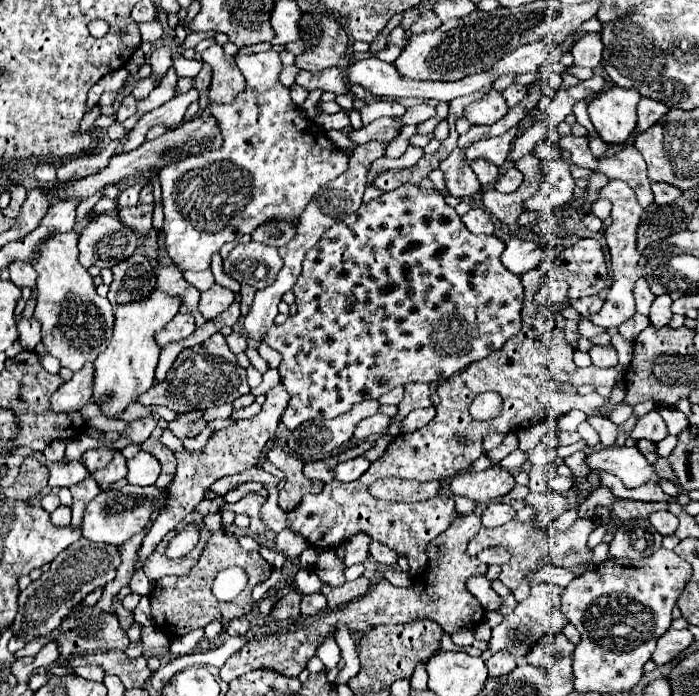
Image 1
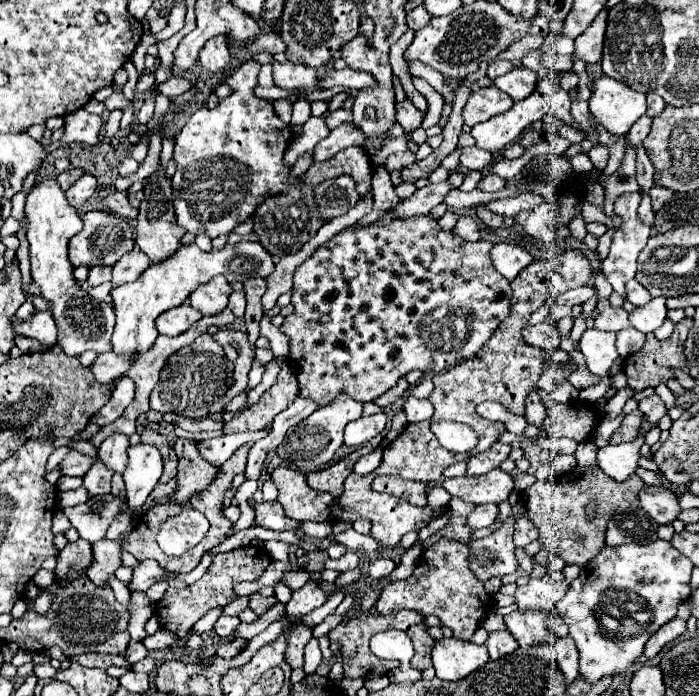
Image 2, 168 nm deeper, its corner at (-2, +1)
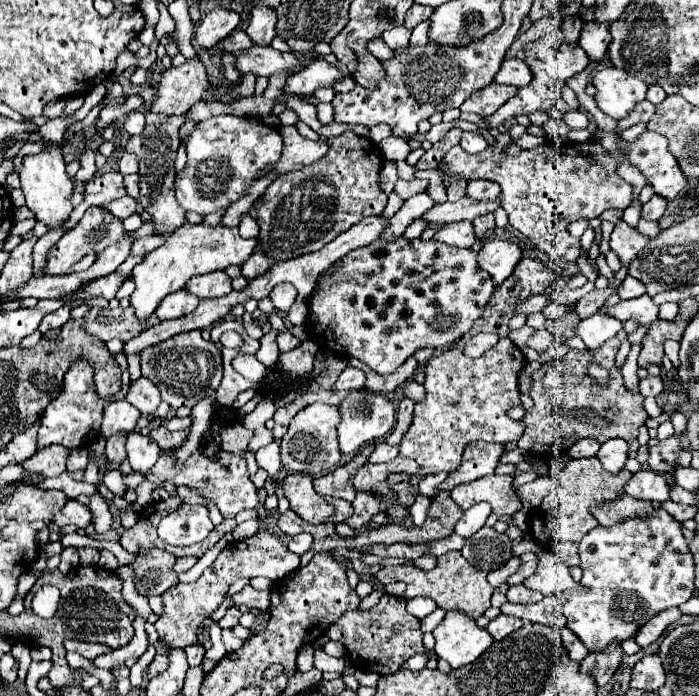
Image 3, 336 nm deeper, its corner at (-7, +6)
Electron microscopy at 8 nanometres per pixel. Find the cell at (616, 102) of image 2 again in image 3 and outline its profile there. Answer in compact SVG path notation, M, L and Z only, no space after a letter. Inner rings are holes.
M613 66L601 68L593 76L593 86L597 88L597 94L595 94L597 106L613 120L627 118L633 106L637 106L637 102L643 102L647 96L645 82Z

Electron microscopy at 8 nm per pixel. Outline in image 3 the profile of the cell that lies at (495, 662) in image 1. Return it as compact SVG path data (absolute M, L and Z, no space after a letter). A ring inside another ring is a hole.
M499 614L495 620L489 622L487 626L487 632L493 636L493 640L503 640L507 638L509 634L513 634L513 630L519 630L521 628L521 620L519 618L513 618L513 616L507 616L507 614Z

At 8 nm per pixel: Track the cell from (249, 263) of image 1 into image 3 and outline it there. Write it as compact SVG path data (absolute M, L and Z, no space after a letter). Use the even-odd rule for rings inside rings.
M185 224L177 228L173 234L167 236L167 242L147 254L143 262L139 262L133 268L133 282L135 282L135 292L131 294L131 306L135 310L135 318L139 322L147 322L149 316L157 310L159 302L177 292L183 290L187 280L205 272L215 272L215 270L225 270L227 266L243 266L249 256L253 254L257 246L255 238L241 238L239 230L227 230L227 228L207 228L205 224Z

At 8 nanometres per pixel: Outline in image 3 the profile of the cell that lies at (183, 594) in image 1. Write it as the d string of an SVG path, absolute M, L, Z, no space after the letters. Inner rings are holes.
M271 532L249 538L249 544L247 544L247 540L227 544L223 548L223 552L217 556L217 560L201 574L201 578L197 582L177 584L163 594L165 614L155 622L159 638L165 640L167 646L177 646L177 648L185 648L189 644L195 644L199 624L225 600L229 586L235 580L253 578L253 576L265 576L269 580L277 580L277 578L283 578L297 568L299 568L299 556L289 552L285 548L285 544Z

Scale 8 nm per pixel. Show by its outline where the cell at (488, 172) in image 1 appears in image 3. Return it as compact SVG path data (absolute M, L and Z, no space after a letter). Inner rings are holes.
M463 132L463 138L461 138L461 148L469 154L479 154L481 150L487 148L487 142L481 134L475 134L475 132Z

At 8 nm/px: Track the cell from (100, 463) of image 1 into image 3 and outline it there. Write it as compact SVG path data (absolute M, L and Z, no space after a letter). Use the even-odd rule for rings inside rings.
M53 444L53 446L47 446L47 448L35 452L23 464L23 468L31 474L41 474L43 478L49 478L49 476L57 476L57 474L65 472L67 458L69 458L69 448Z

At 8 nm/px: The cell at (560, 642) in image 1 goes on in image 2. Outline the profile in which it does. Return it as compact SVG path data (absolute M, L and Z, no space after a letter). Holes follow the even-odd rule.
M514 609L504 615L506 627L516 637L520 647L528 647L532 643L550 641L548 627L544 627L544 615L540 609Z

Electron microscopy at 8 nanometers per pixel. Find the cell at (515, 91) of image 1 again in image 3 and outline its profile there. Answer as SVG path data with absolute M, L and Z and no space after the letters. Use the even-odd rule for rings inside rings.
M519 58L505 60L501 64L501 70L495 76L495 82L511 84L511 86L517 86L517 88L529 86L529 80L533 80L533 74L531 74L529 66L523 60L519 60Z

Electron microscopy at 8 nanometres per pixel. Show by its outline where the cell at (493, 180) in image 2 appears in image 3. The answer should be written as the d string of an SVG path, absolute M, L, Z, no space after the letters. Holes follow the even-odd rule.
M473 180L467 186L467 194L475 200L495 200L501 194L501 188L489 180Z

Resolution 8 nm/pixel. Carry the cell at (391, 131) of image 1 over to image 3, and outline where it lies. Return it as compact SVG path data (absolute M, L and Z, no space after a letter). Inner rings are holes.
M279 126L279 130L281 130L285 146L283 146L283 154L281 154L279 162L271 170L283 172L283 174L301 170L303 166L309 166L309 164L321 160L325 150L329 150L327 138L311 142L311 140L303 138L295 126Z

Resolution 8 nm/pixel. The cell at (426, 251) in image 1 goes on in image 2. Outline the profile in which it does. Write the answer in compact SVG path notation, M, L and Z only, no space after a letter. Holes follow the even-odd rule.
M432 217L424 219L404 219L404 223L384 223L384 227L366 227L366 229L344 229L338 235L334 235L328 243L316 249L312 257L308 257L294 273L294 287L292 287L292 307L294 313L286 317L282 325L282 333L290 339L290 355L288 361L298 371L298 383L300 383L300 395L314 399L320 407L328 405L340 391L346 391L356 401L374 401L378 395L386 393L390 387L396 385L398 377L404 377L412 369L420 371L446 371L460 359L476 355L480 347L490 339L492 331L508 317L510 311L510 281L504 279L500 273L494 271L492 263L488 263L488 251L492 249L492 243L488 241L476 241L468 243L464 239L456 239L456 235L450 235L440 231L436 221Z

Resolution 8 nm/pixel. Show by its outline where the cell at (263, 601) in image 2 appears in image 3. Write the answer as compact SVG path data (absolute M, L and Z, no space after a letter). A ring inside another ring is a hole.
M245 586L239 594L233 596L233 604L245 604L247 608L259 608L259 610L269 610L269 590L255 590L253 586Z

